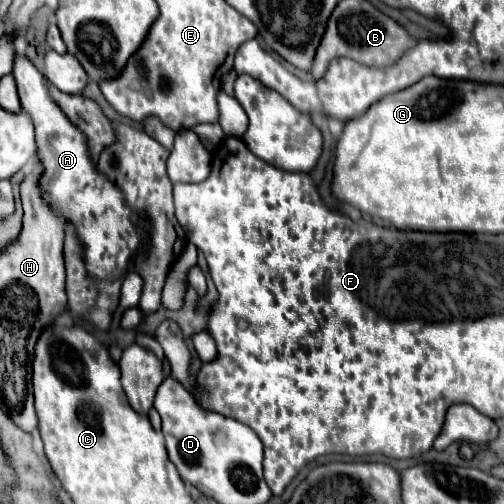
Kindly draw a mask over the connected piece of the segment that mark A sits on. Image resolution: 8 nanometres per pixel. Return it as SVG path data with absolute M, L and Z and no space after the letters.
M16 54L12 74L18 84L22 108L32 116L38 156L46 168L40 188L46 192L50 204L60 210L64 218L74 222L76 234L84 244L84 262L88 274L94 278L118 278L122 272L126 272L126 266L138 248L138 232L132 224L132 216L124 204L122 192L96 172L96 166L88 160L90 156L84 134L54 104L46 90L44 76L34 66L34 62L24 54Z

